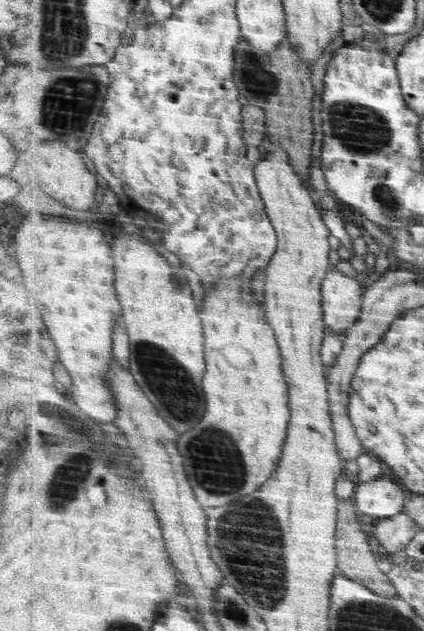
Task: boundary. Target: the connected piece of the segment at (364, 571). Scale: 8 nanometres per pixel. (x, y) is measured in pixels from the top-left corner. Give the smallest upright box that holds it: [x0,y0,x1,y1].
[338,497,397,599]

